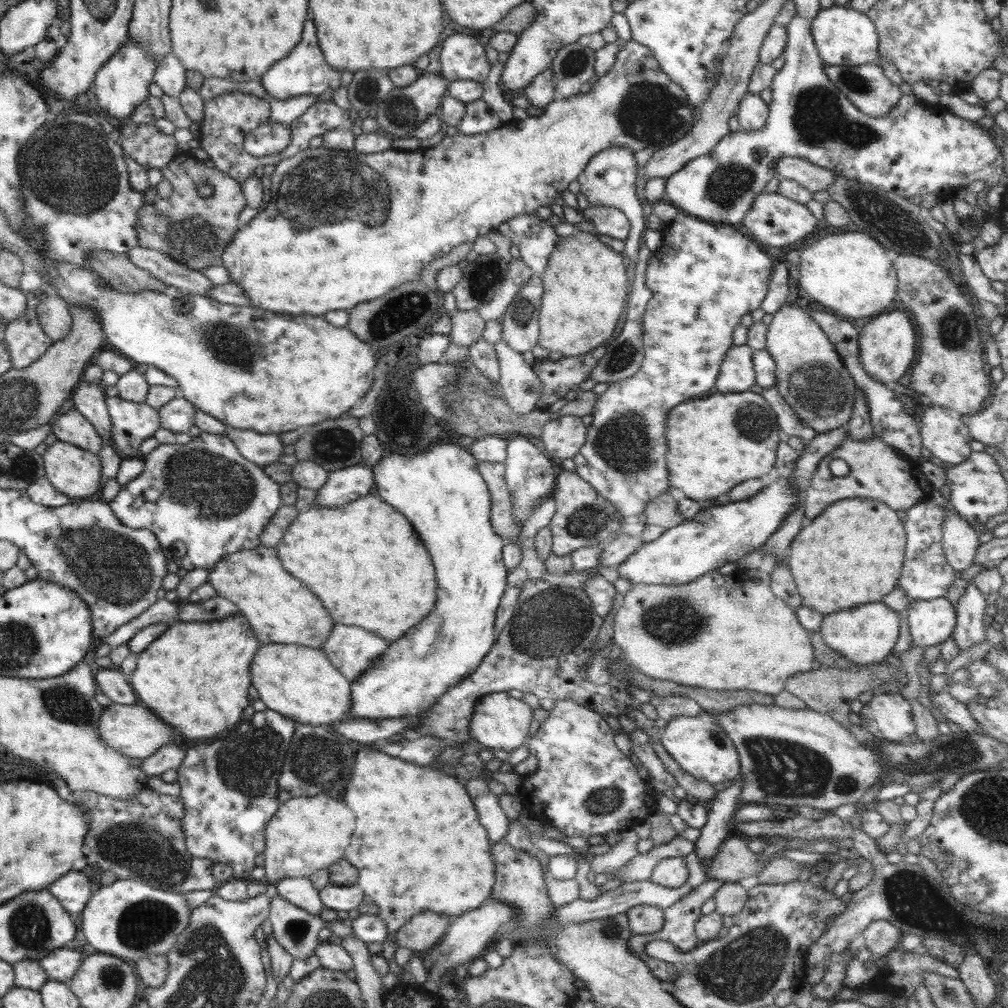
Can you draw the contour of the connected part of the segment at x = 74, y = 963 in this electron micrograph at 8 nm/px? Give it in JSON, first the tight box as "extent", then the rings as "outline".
{"extent":[39,946,82,983],"outline":[[[65,946],[50,952],[39,961],[39,966],[46,972],[50,980],[67,983],[80,967],[82,954],[74,952],[74,948]]]}

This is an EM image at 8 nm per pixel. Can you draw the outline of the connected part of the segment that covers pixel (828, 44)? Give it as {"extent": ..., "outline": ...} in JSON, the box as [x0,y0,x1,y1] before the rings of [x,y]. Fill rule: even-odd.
{"extent":[811,7,879,66],"outline":[[[824,7],[818,11],[811,24],[814,44],[821,60],[831,66],[859,66],[867,63],[878,63],[879,38],[876,26],[868,16],[846,7]]]}

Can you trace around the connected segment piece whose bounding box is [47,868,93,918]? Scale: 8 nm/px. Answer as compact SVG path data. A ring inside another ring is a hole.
M72 868L70 872L52 882L47 890L73 918L81 915L90 900L90 894L93 894L90 884L81 871Z

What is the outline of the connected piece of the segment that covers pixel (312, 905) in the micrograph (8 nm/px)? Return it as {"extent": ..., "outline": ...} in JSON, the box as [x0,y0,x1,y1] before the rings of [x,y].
{"extent":[275,877,325,917],"outline":[[[308,877],[282,879],[275,886],[281,898],[314,917],[319,917],[325,908],[319,891],[311,886]]]}

